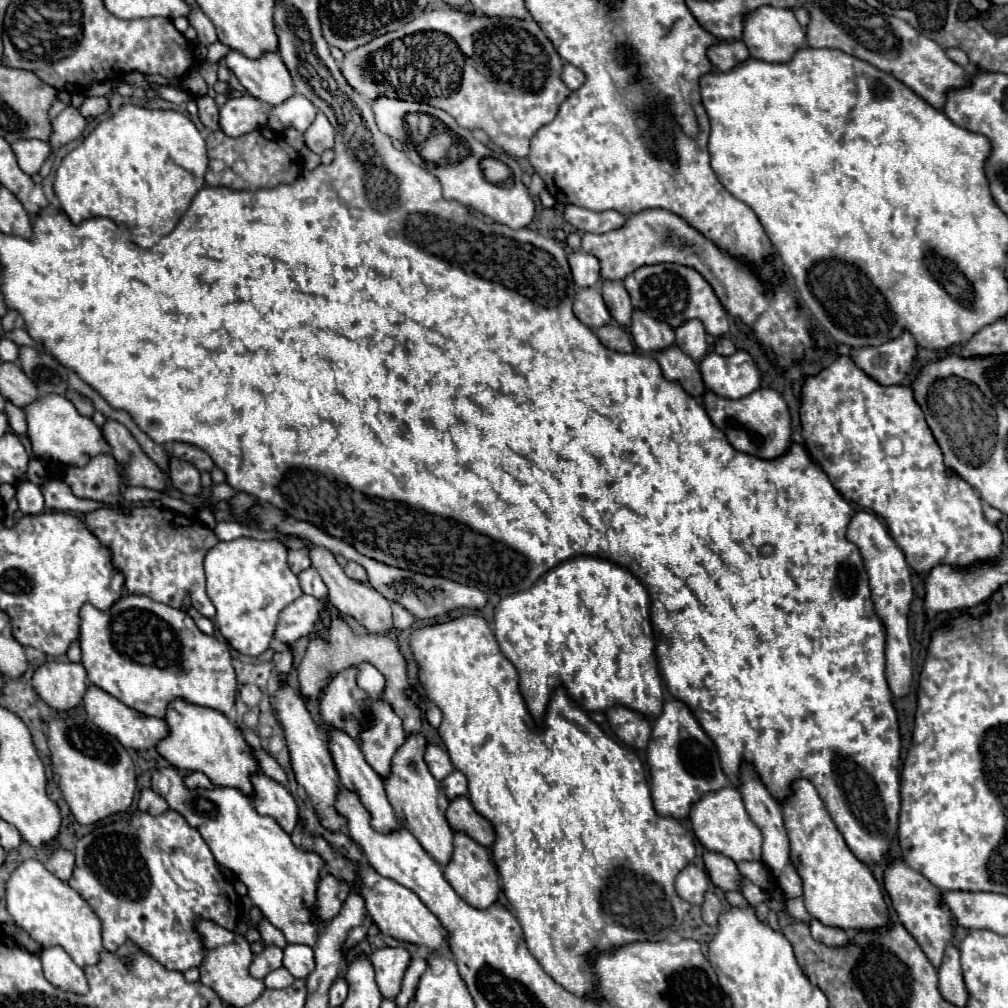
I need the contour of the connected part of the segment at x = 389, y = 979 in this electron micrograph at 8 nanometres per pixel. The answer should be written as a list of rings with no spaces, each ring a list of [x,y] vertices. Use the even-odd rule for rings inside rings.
[[[377,948],[371,954],[371,962],[375,966],[375,980],[381,994],[393,1000],[401,990],[403,974],[411,962],[411,954],[407,948]]]

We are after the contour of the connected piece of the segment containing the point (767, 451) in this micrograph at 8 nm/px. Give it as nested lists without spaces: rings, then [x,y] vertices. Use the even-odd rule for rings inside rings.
[[[759,388],[739,400],[721,398],[707,392],[703,396],[705,410],[713,424],[725,432],[731,446],[755,458],[779,458],[791,446],[791,414],[783,396],[771,388]]]

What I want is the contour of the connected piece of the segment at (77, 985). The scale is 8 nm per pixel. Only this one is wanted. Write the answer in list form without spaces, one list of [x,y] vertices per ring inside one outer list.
[[[61,946],[43,948],[39,958],[43,964],[43,974],[53,986],[75,994],[87,992],[87,980],[83,968],[79,968]]]

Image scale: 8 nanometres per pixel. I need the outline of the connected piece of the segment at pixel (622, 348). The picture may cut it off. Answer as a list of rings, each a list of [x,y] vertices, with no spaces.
[[[617,324],[601,326],[597,330],[597,336],[599,336],[599,340],[605,348],[611,348],[611,350],[617,350],[617,352],[633,352],[631,336],[627,334],[625,328],[621,328]]]

